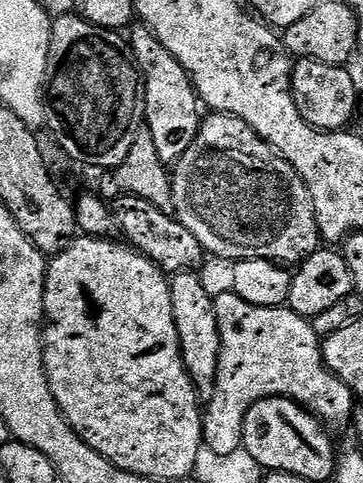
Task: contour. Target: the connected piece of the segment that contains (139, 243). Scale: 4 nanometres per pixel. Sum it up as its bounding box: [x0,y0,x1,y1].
[111,196,207,275]

